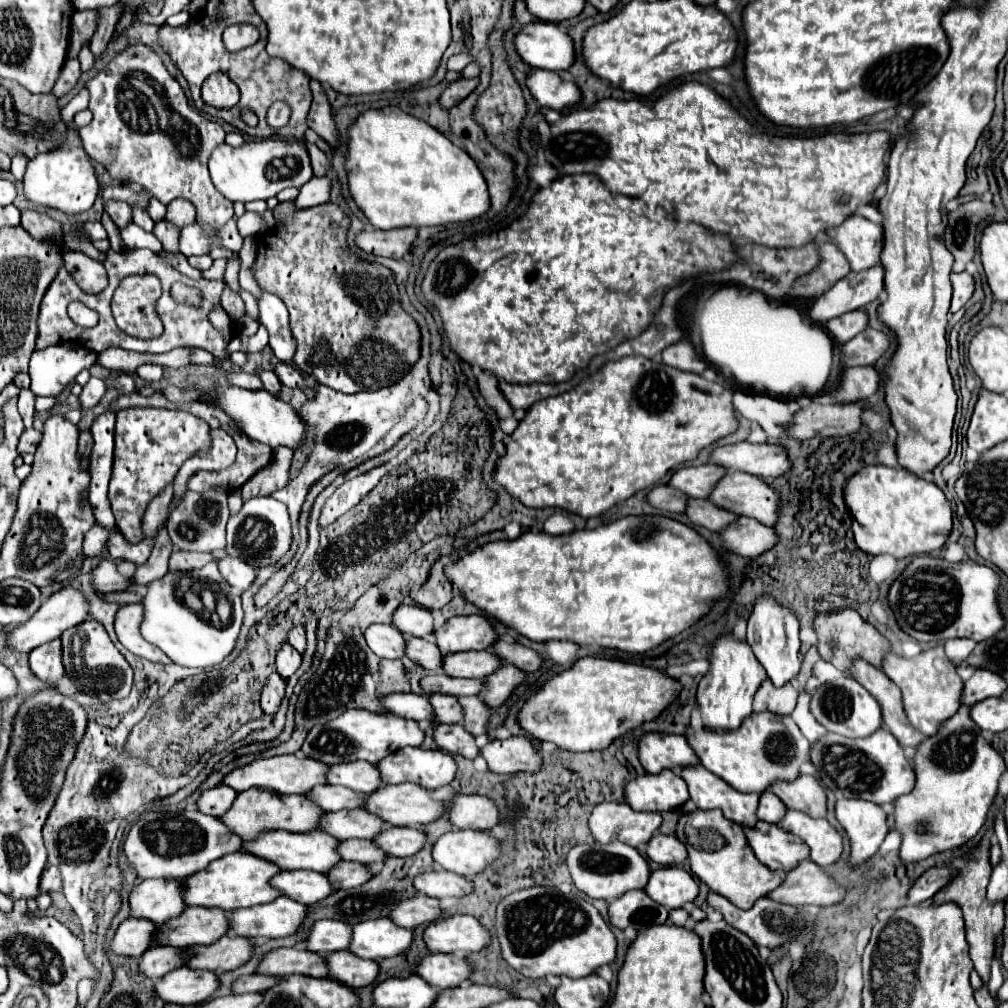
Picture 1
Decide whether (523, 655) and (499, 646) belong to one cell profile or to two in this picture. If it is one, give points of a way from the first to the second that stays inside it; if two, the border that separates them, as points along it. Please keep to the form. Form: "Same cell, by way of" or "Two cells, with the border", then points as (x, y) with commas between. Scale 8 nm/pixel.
Same cell, by way of (511, 655)

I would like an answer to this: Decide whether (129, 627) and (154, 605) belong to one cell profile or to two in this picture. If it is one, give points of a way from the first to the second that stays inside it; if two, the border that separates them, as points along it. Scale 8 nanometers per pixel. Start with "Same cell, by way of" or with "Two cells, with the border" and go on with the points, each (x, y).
Two cells, with the border (142, 603), (145, 615), (140, 627), (141, 634), (145, 637), (145, 640), (155, 644), (157, 648), (165, 652), (172, 660), (172, 663)

